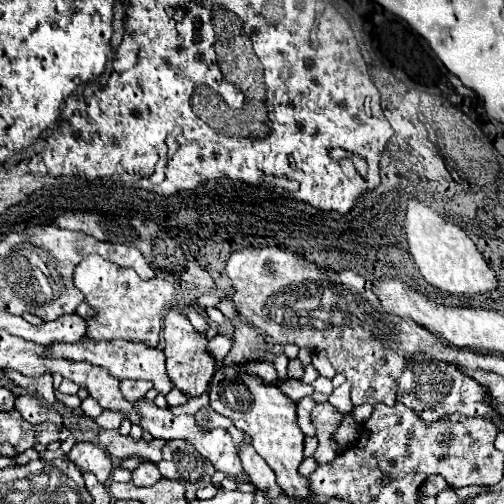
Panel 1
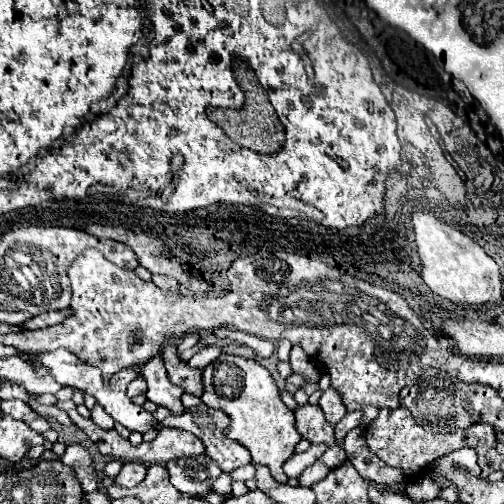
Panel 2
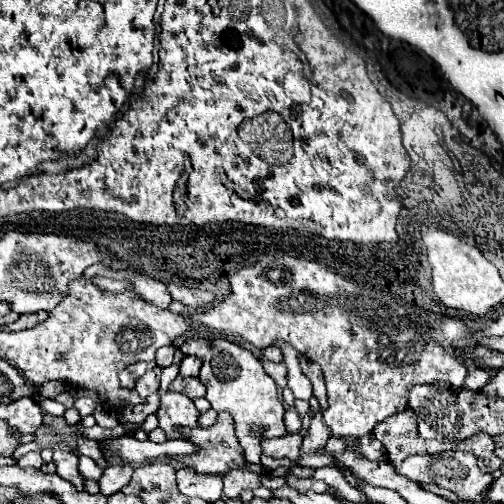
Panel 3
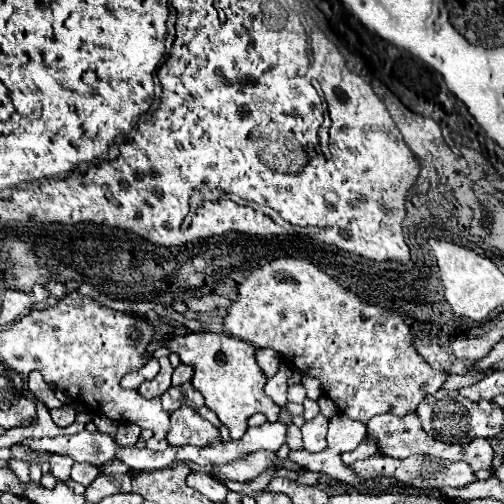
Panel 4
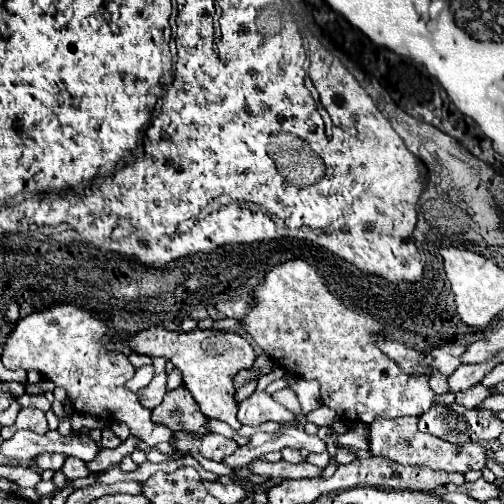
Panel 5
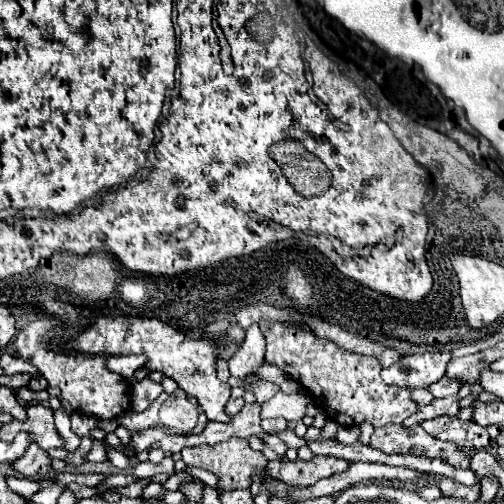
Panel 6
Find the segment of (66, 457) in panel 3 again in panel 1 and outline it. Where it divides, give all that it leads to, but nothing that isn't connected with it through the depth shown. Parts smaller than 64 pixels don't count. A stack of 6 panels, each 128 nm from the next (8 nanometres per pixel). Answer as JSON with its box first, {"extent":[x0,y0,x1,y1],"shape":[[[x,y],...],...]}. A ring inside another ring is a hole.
{"extent":[70,442,112,482],"shape":[[[78,442],[70,452],[70,460],[80,468],[82,474],[94,472],[100,482],[106,482],[112,474],[112,460],[108,452],[90,442]]]}

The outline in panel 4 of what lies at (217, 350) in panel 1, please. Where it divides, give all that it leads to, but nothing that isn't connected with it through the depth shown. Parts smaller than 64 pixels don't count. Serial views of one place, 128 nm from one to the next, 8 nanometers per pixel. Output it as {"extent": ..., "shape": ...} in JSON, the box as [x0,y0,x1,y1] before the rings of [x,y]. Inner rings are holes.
{"extent":[172,364,194,384],"shape":[[[180,364],[180,366],[174,370],[174,376],[172,376],[172,384],[190,382],[190,380],[192,380],[192,372],[194,372],[194,368],[192,368],[192,366],[188,366],[188,364]]]}

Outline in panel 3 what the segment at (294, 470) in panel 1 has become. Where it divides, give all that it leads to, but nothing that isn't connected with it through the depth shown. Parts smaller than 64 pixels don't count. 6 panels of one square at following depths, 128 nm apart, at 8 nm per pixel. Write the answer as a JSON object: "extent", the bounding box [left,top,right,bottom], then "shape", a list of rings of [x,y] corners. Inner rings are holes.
{"extent":[180,340,288,464],"shape":[[[186,340],[180,348],[186,356],[198,356],[202,360],[200,368],[200,382],[206,386],[206,400],[216,412],[230,412],[234,418],[236,438],[244,450],[244,458],[252,464],[260,464],[262,456],[262,442],[268,438],[282,438],[288,436],[284,426],[284,406],[278,398],[276,382],[264,372],[260,362],[254,358],[252,352],[246,348],[226,342],[226,340]],[[260,426],[264,428],[262,434],[252,434],[250,428]]]}

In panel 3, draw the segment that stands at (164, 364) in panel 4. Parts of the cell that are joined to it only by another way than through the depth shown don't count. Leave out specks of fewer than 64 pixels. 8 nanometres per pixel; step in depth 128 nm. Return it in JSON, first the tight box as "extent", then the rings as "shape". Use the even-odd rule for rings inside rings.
{"extent":[134,366,162,398],"shape":[[[156,366],[154,370],[146,372],[146,374],[136,382],[134,390],[138,392],[138,396],[140,396],[140,398],[146,398],[146,396],[150,396],[150,394],[158,392],[158,388],[160,388],[160,372],[162,372],[162,368],[158,368],[158,366]]]}

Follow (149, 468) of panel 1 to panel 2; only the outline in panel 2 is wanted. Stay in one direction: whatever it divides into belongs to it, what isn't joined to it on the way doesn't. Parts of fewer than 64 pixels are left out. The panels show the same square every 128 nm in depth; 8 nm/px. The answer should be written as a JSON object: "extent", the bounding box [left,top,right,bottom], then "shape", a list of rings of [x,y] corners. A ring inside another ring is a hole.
{"extent":[116,462,146,488],"shape":[[[124,462],[122,472],[116,476],[116,484],[124,488],[134,488],[146,478],[146,466],[140,462]]]}

